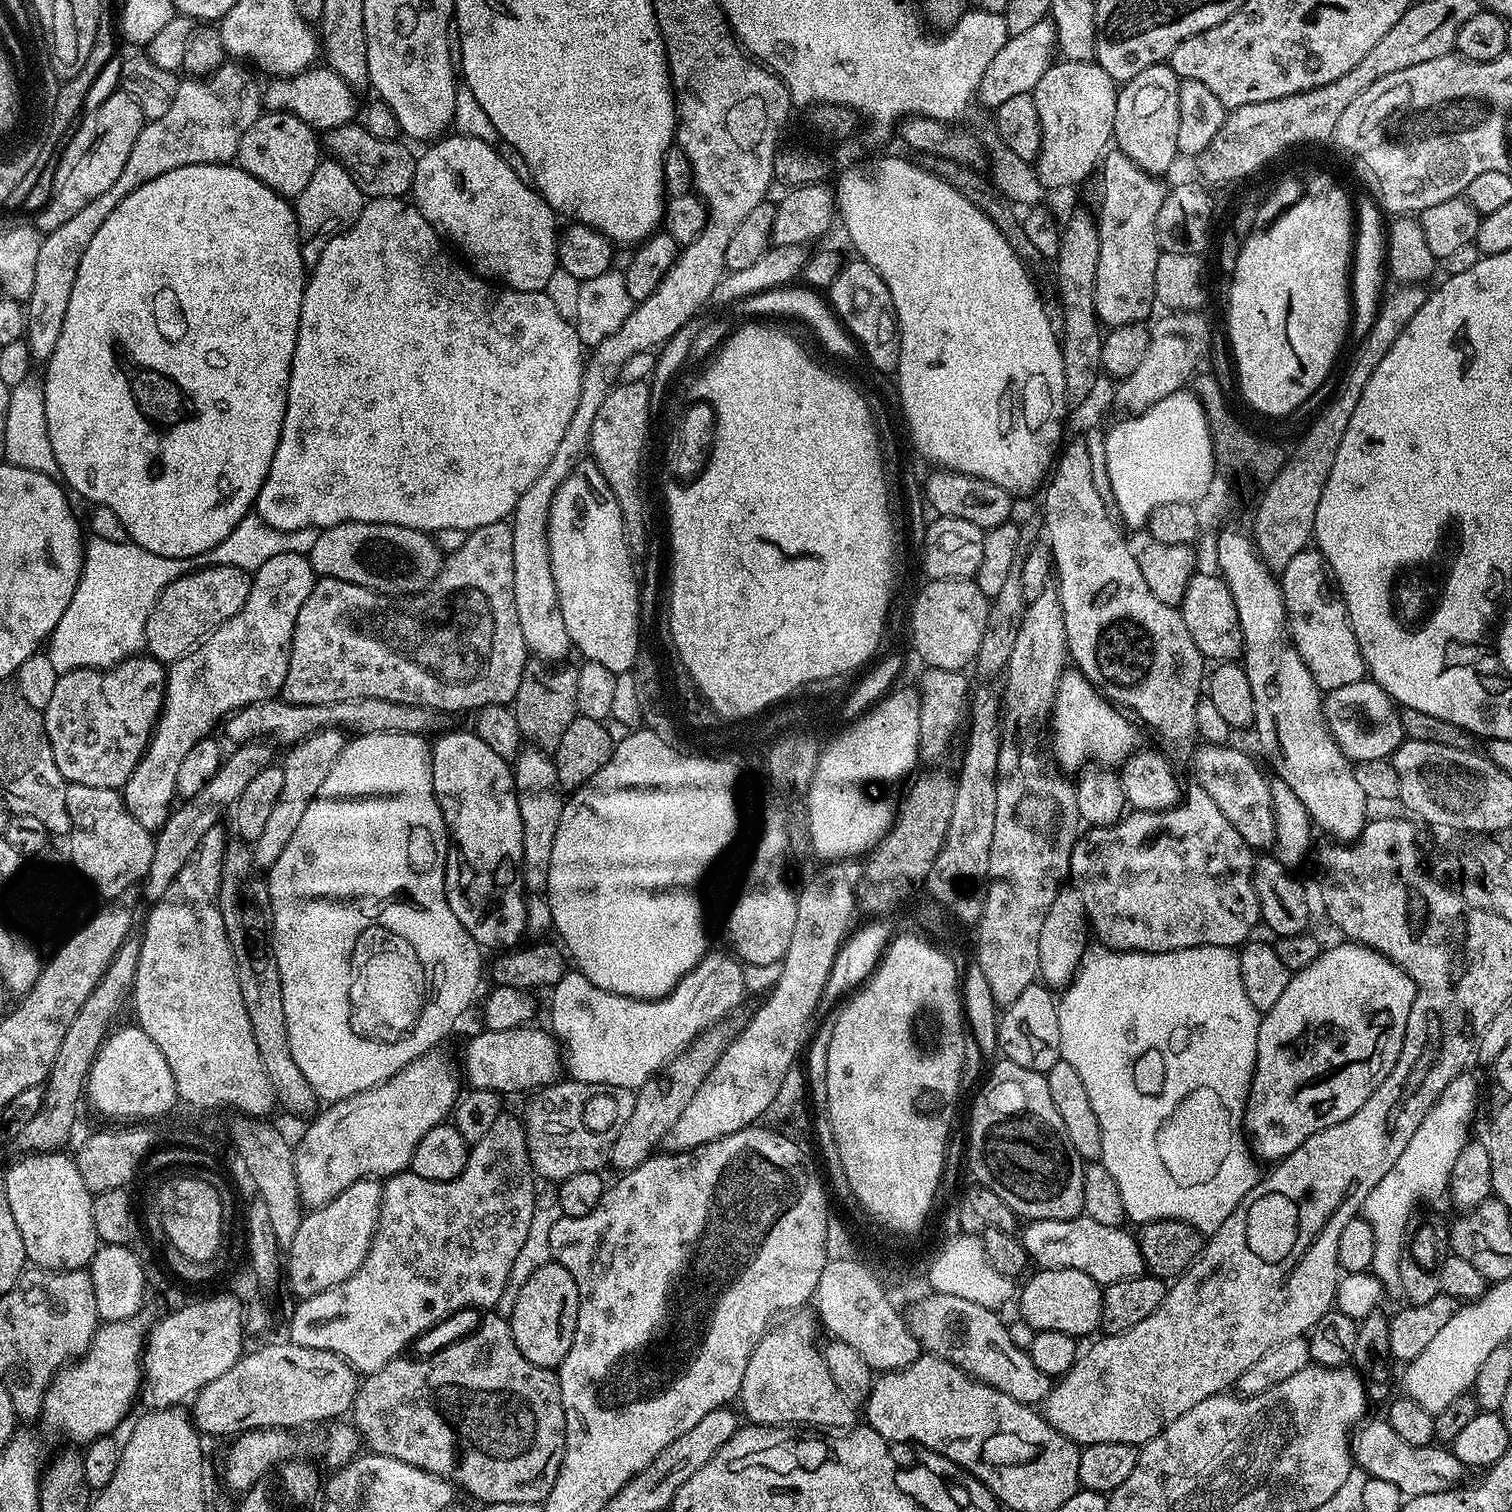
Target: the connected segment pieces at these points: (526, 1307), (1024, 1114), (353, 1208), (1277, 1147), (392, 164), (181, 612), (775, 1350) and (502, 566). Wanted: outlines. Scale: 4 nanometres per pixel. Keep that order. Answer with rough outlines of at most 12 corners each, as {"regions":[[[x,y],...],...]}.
{"regions":[[[549,1262],[510,1317],[534,1366],[559,1369],[578,1326],[578,1286]],[[998,1061],[968,1164],[1025,1221],[1084,1210],[1047,1075]],[[360,1180],[305,1215],[286,1282],[305,1300],[362,1266],[384,1189]],[[1359,943],[1263,1013],[1244,1126],[1261,1161],[1354,1114],[1416,997]],[[353,122],[323,133],[327,155],[368,200],[411,193],[417,157]],[[217,564],[170,582],[146,622],[171,666],[244,609],[249,573]],[[817,1317],[769,1327],[742,1374],[748,1424],[847,1430]],[[468,533],[399,608],[329,576],[282,699],[511,705],[514,538]]]}

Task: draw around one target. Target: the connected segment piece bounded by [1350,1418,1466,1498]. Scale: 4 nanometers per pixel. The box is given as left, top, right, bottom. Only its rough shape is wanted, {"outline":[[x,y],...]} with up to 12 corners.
{"outline":[[1387,1419],[1350,1437],[1355,1467],[1401,1497],[1465,1483],[1451,1447],[1414,1446]]}

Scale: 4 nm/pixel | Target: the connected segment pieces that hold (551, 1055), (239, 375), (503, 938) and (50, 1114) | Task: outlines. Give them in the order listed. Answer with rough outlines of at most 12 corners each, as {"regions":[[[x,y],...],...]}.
{"regions":[[[480,1030],[463,1079],[501,1094],[562,1076],[551,1031]],[[235,163],[98,226],[59,475],[203,557],[282,434],[295,207]],[[475,731],[431,741],[454,845],[450,910],[477,944],[528,932],[516,777]],[[139,935],[118,946],[48,1071],[19,1147],[63,1149],[100,1045],[129,1003]]]}

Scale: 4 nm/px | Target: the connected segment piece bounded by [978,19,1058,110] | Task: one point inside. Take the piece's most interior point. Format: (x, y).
(1016, 68)

